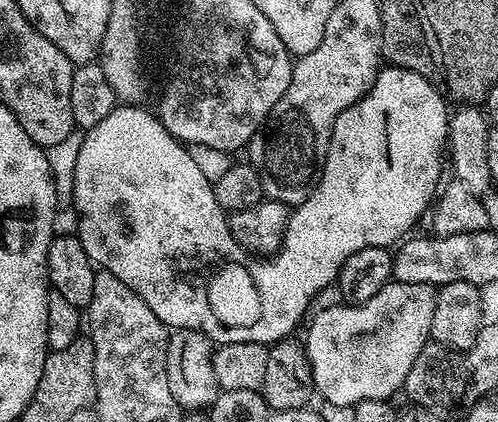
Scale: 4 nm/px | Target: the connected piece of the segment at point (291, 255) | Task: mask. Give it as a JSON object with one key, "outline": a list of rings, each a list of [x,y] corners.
{"outline":[[[383,67],[376,72],[375,82],[371,85],[370,91],[359,100],[359,104],[349,107],[345,111],[341,111],[341,115],[337,115],[335,126],[331,132],[331,142],[327,148],[327,158],[323,164],[323,174],[319,176],[319,181],[315,184],[315,190],[312,191],[311,198],[308,201],[302,201],[300,205],[296,205],[290,210],[287,218],[287,229],[283,233],[283,245],[279,252],[270,259],[255,259],[255,262],[250,262],[251,280],[257,299],[259,295],[259,305],[257,303],[247,303],[247,343],[261,343],[270,347],[277,341],[290,338],[294,334],[291,332],[298,327],[299,320],[306,315],[307,308],[312,308],[316,294],[338,282],[342,265],[354,252],[361,251],[362,248],[391,247],[402,242],[414,230],[411,228],[418,223],[419,216],[423,212],[425,212],[424,214],[428,212],[429,206],[437,193],[438,173],[445,162],[445,146],[447,145],[449,108],[447,109],[446,103],[443,102],[444,94],[442,92],[439,94],[439,92],[440,90],[436,86],[430,85],[425,78],[413,71]]]}

